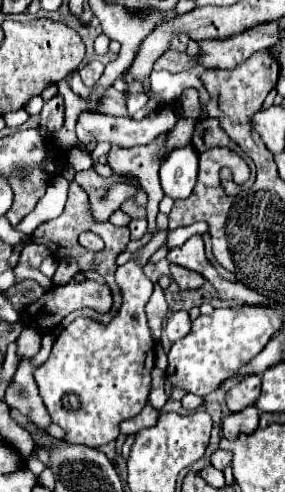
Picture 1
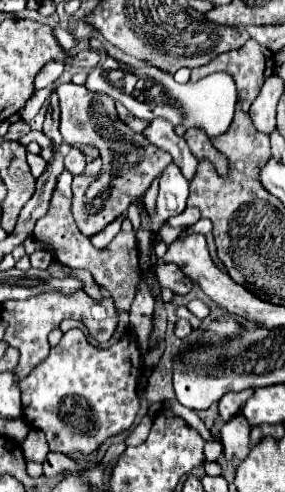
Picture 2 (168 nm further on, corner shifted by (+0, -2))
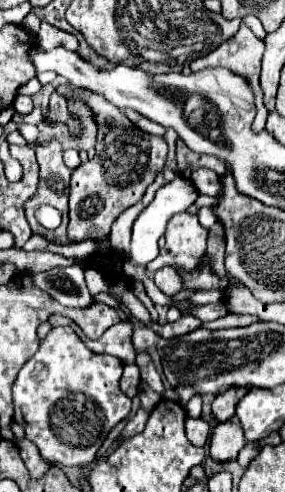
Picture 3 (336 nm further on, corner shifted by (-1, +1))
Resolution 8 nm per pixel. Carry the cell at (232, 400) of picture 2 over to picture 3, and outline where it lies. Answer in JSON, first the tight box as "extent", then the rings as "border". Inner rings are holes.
{"extent":[212,388,238,422],"border":[[[230,388],[222,394],[218,394],[212,402],[212,414],[218,422],[222,420],[228,420],[234,416],[234,408],[238,404],[238,394],[236,394],[236,388]]]}

